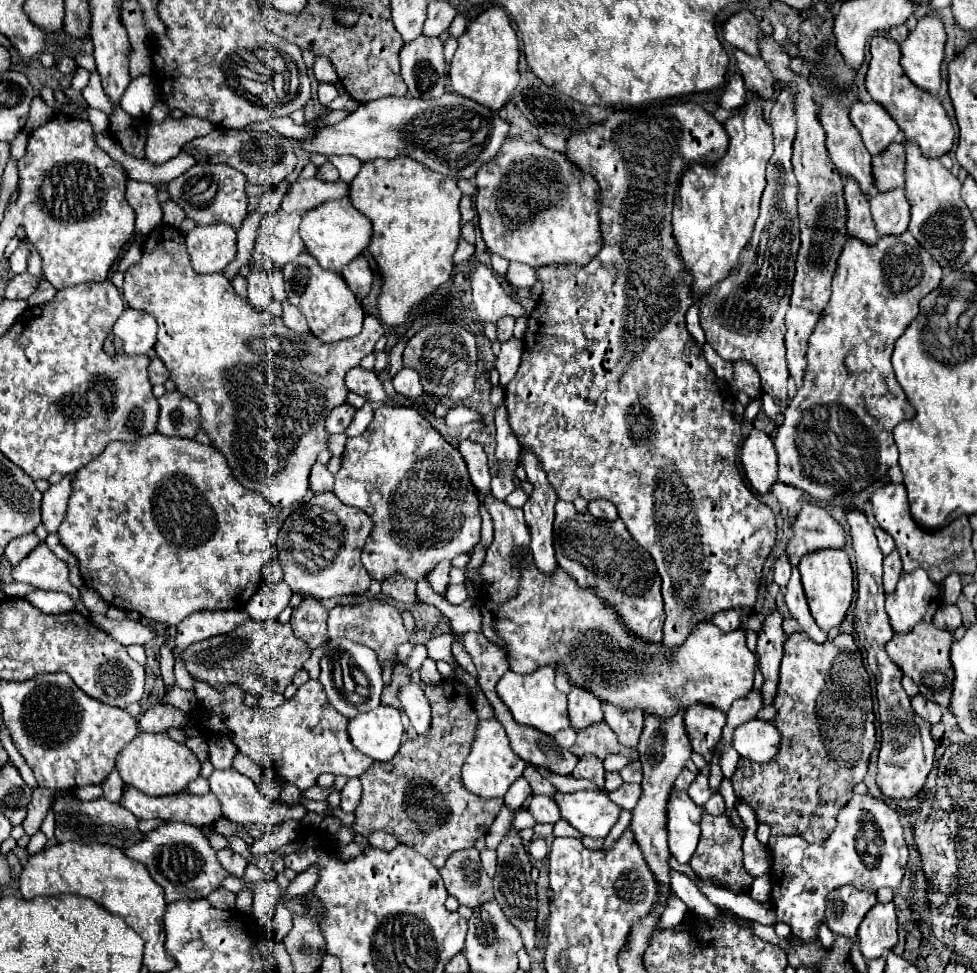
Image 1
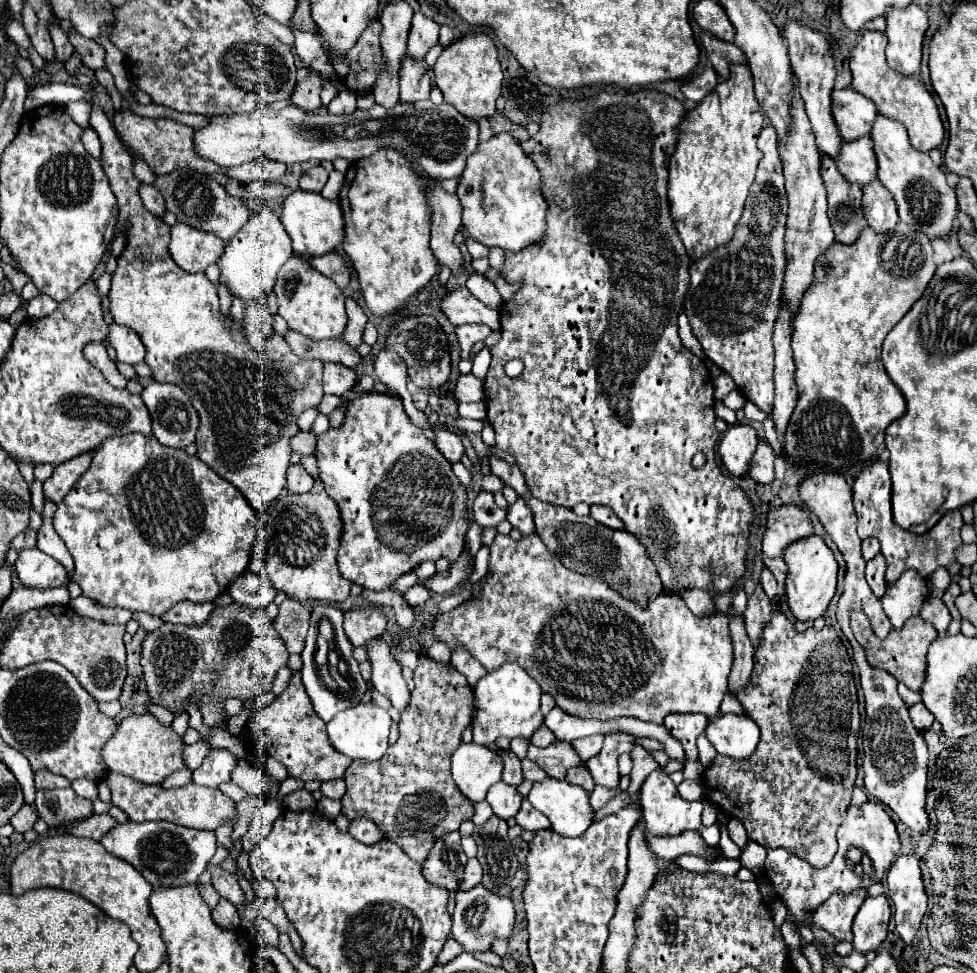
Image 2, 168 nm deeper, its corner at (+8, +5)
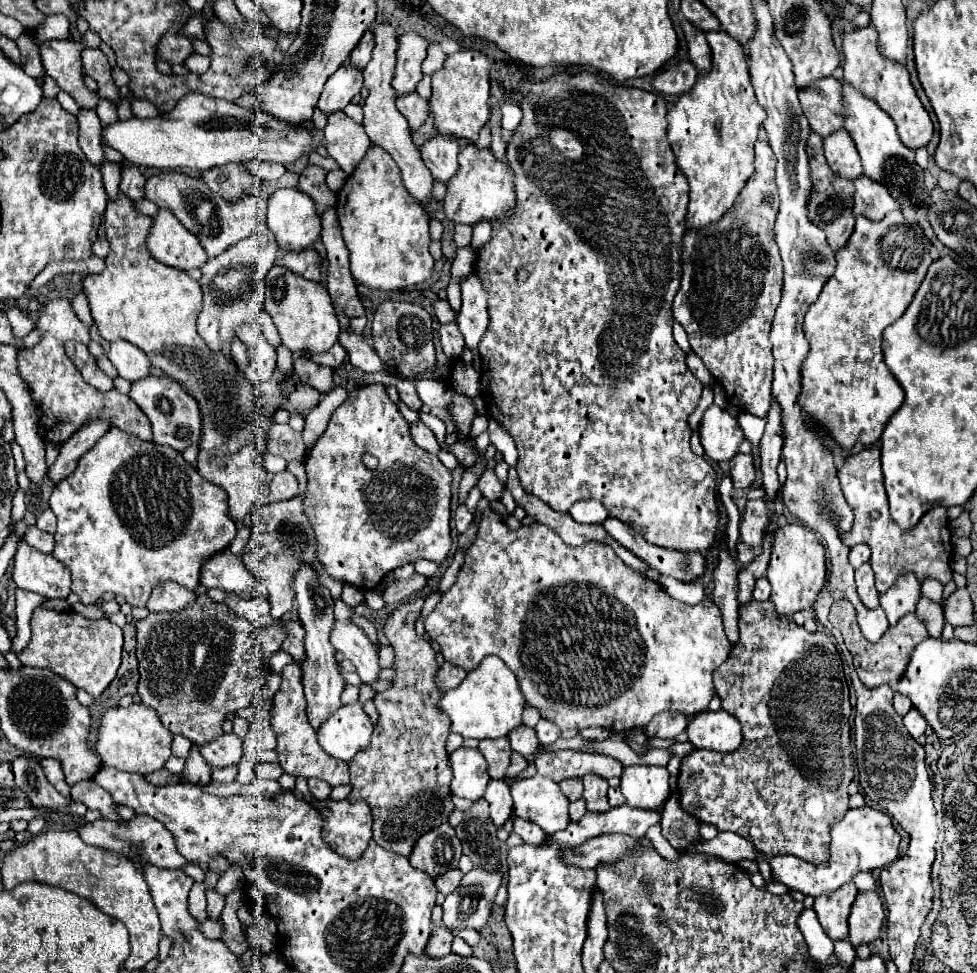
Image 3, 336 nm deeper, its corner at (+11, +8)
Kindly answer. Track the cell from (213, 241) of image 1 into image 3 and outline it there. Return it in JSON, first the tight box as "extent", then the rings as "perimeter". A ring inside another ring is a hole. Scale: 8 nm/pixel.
{"extent":[147,210,207,270],"perimeter":[[[159,210],[159,214],[153,218],[147,248],[155,260],[179,270],[201,268],[207,262],[207,252],[197,236],[183,228],[179,220],[165,210]]]}

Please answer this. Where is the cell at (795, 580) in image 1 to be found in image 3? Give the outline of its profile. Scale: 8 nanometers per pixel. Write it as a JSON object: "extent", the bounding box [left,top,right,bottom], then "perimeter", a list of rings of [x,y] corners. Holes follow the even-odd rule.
{"extent":[737,542,761,566],"perimeter":[[[739,542],[737,552],[739,552],[739,566],[749,566],[757,558],[757,554],[761,554],[761,548],[751,548],[751,546]]]}

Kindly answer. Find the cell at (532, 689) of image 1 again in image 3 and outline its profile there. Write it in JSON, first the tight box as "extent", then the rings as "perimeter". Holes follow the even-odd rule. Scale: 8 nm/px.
{"extent":[437,656,525,740],"perimeter":[[[487,656],[457,688],[445,692],[437,706],[449,714],[451,732],[461,734],[463,738],[483,740],[507,736],[513,728],[523,724],[521,714],[525,710],[525,696],[515,674],[505,666],[505,662],[501,662],[497,656]]]}

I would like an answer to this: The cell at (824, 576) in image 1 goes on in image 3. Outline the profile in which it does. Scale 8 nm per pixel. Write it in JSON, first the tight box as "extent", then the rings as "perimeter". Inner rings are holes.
{"extent":[767,524,827,616],"perimeter":[[[785,524],[773,536],[771,560],[767,568],[767,580],[771,582],[771,600],[775,610],[785,616],[813,608],[819,592],[827,582],[827,562],[825,548],[817,534],[801,524]]]}

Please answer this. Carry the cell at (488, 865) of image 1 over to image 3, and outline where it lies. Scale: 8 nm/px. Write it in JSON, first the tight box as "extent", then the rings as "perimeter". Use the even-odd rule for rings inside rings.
{"extent":[435,870,465,894],"perimeter":[[[449,870],[449,872],[445,872],[445,874],[441,874],[441,876],[437,876],[435,878],[435,884],[437,884],[437,890],[441,892],[441,894],[451,894],[457,886],[459,886],[459,882],[461,882],[461,878],[463,878],[465,874],[461,872],[461,870]]]}

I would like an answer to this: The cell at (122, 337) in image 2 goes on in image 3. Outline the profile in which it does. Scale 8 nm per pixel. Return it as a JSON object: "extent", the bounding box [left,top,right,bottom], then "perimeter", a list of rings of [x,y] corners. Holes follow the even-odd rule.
{"extent":[107,340,151,382],"perimeter":[[[127,340],[111,342],[111,350],[109,350],[107,358],[113,362],[119,376],[129,382],[145,378],[151,368],[151,362],[145,356],[145,352]]]}

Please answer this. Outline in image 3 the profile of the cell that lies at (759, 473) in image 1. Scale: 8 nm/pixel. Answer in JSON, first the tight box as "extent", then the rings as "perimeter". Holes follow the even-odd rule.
{"extent":[701,406,745,462],"perimeter":[[[711,406],[701,420],[701,444],[705,448],[705,456],[713,462],[731,462],[737,454],[745,434],[729,412],[719,406]]]}

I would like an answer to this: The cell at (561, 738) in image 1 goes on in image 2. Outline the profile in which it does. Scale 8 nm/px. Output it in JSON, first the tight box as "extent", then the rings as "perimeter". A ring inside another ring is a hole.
{"extent":[530,725,556,747],"perimeter":[[[540,725],[538,727],[538,731],[530,737],[530,743],[534,743],[534,745],[538,745],[538,747],[548,747],[550,743],[554,743],[556,741],[556,737],[552,735],[552,731],[548,731],[548,727],[546,725]]]}

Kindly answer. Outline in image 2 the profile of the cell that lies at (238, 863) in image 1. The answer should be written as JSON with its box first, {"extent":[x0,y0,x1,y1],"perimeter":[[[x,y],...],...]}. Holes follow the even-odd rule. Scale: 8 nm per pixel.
{"extent":[208,865,246,905],"perimeter":[[[208,865],[208,871],[212,873],[212,885],[214,885],[214,889],[218,891],[220,897],[228,899],[234,905],[246,903],[244,901],[244,893],[242,893],[242,889],[240,889],[238,879],[236,879],[234,873],[228,873],[228,871],[220,869],[218,865]]]}

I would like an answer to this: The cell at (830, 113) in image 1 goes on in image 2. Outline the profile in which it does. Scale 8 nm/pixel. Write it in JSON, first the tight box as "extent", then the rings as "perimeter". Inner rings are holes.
{"extent":[782,21,842,157],"perimeter":[[[788,21],[782,25],[782,37],[788,43],[788,57],[790,57],[790,65],[792,71],[796,75],[802,99],[806,103],[806,115],[814,127],[814,135],[816,135],[816,145],[822,153],[836,157],[838,149],[842,145],[842,137],[838,133],[838,127],[834,123],[832,117],[832,99],[830,93],[834,89],[834,77],[836,77],[836,67],[834,67],[834,53],[832,53],[832,45],[826,41],[826,37],[822,37],[818,31],[798,23],[798,21]]]}

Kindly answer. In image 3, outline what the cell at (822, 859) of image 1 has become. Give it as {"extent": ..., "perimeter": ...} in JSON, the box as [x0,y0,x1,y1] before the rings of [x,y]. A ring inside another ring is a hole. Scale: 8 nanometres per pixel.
{"extent":[771,806,899,896],"perimeter":[[[863,806],[849,810],[841,822],[831,828],[831,860],[823,866],[811,866],[793,854],[775,856],[771,864],[771,874],[785,886],[803,892],[805,896],[819,896],[821,892],[837,890],[845,882],[851,882],[859,872],[873,872],[875,868],[885,868],[899,856],[899,834],[885,812]]]}

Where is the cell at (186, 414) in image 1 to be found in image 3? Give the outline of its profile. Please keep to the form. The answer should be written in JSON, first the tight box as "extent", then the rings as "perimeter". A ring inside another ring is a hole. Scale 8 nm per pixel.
{"extent":[129,376,201,452],"perimeter":[[[145,376],[145,380],[133,382],[129,396],[149,418],[155,444],[167,444],[177,452],[183,452],[187,446],[197,444],[197,438],[201,434],[201,414],[197,402],[183,390],[181,384],[165,376]]]}

